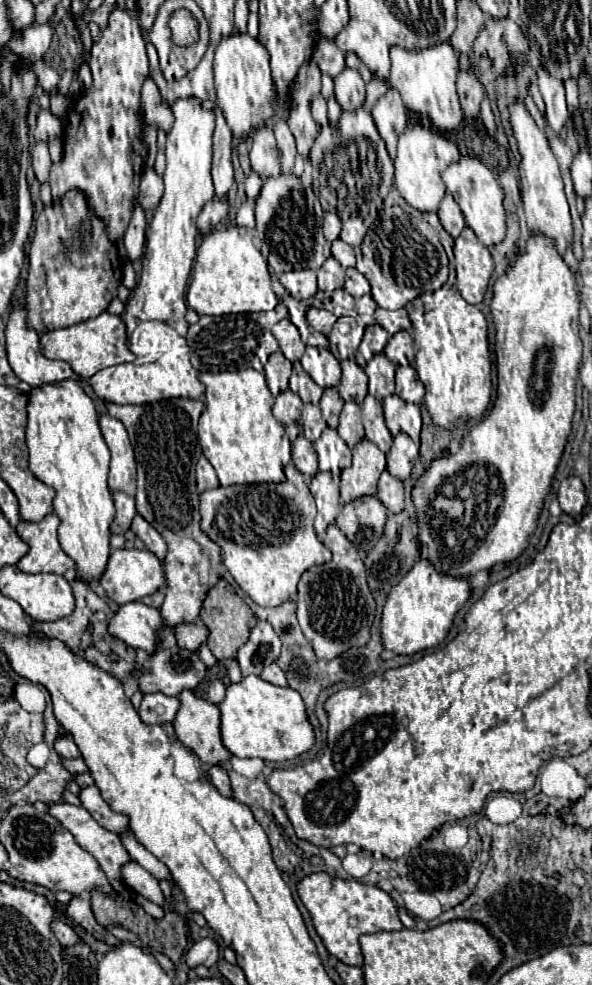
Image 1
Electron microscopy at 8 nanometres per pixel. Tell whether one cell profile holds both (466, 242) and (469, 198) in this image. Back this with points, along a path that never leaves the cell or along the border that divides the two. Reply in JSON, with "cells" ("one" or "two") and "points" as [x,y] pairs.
{"cells":"two","points":[[466,226],[473,230],[477,239],[485,247],[491,249]]}

